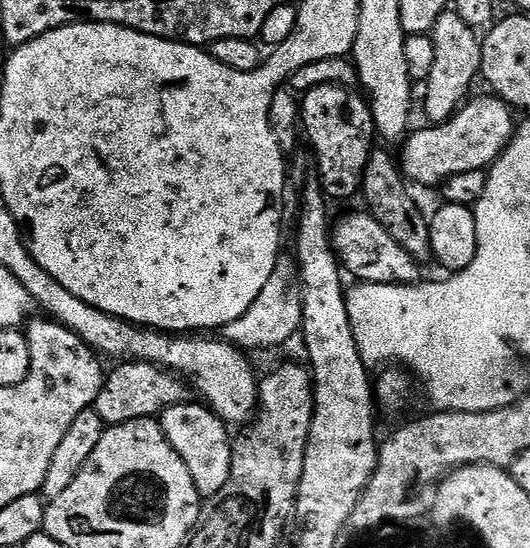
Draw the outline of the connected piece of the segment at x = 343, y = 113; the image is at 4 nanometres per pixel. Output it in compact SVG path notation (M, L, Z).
M327 84L311 88L299 101L302 132L305 137L308 135L316 155L315 171L320 171L318 179L324 195L333 201L348 200L361 191L366 162L374 147L372 136L377 135L369 101L359 91L352 91L356 90L343 84Z

